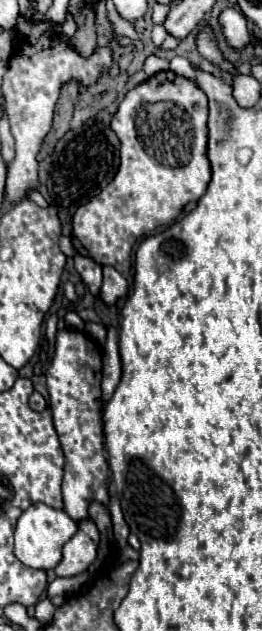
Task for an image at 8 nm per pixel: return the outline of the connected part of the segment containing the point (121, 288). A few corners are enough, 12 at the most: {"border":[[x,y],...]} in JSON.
{"border":[[104,267],[102,301],[114,305],[128,293],[126,279],[114,267]]}

